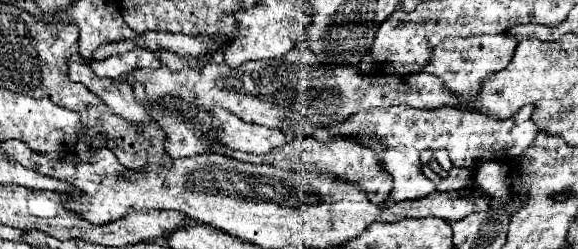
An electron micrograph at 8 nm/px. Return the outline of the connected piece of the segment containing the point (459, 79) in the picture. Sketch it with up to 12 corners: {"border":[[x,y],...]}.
{"border":[[509,35],[447,37],[423,71],[471,101],[507,67]]}

